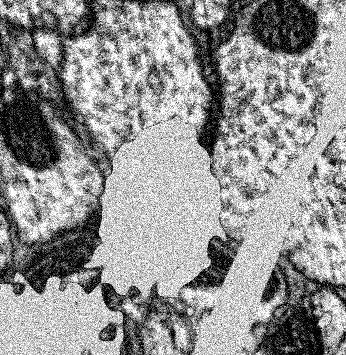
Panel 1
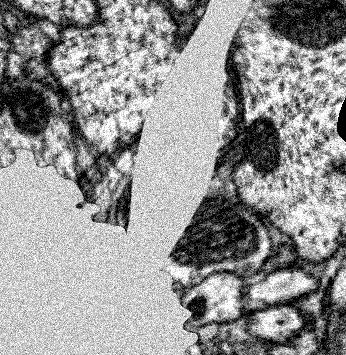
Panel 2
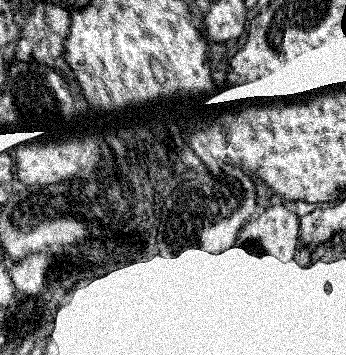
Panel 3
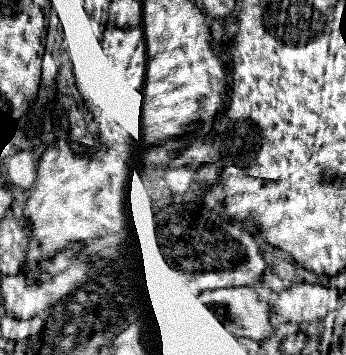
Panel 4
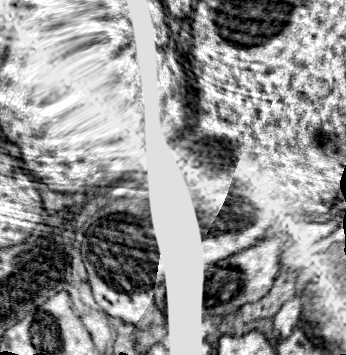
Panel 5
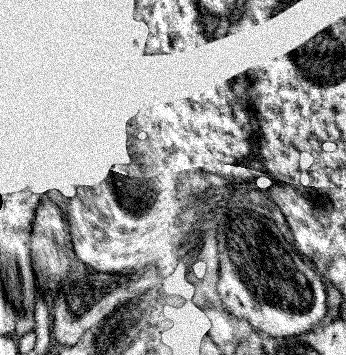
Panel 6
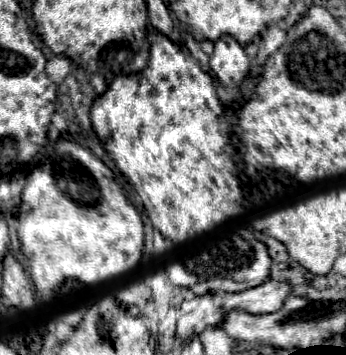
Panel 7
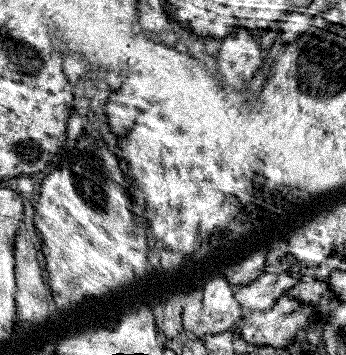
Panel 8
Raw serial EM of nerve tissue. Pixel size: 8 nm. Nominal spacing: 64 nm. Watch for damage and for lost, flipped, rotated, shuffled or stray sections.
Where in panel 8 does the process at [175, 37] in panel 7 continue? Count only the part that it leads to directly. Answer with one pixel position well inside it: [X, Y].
[152, 16]

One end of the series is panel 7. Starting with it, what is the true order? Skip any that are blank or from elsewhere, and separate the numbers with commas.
7, 8, 2, 4, 5, 6, 3, 1

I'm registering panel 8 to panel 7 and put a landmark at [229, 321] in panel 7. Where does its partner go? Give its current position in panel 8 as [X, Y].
[235, 322]

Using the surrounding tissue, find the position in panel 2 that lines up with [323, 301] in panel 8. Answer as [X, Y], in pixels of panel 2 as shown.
[333, 308]

